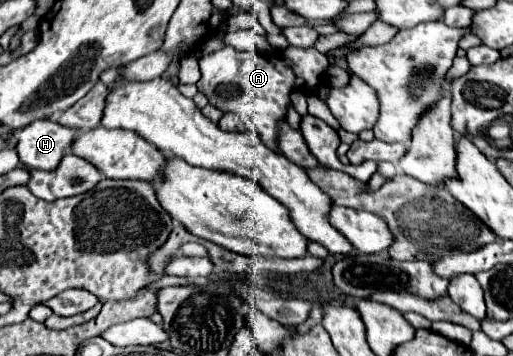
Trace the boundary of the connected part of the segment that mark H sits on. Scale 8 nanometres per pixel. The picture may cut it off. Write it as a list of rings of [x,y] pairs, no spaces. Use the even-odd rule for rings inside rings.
[[[43,119],[17,131],[17,153],[23,165],[41,171],[53,171],[71,151],[79,129],[63,127],[57,121]]]

